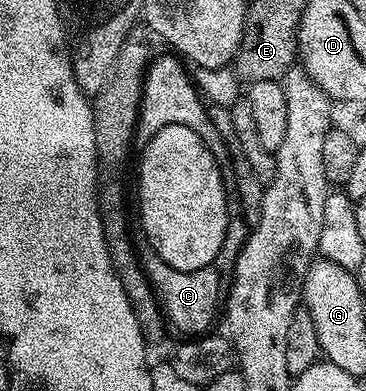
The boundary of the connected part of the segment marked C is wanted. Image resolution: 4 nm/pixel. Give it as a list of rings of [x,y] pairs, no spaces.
[[[149,246],[138,249],[139,263],[143,265],[144,274],[147,276],[159,305],[170,327],[176,328],[179,332],[187,332],[188,337],[195,338],[206,333],[207,328],[215,320],[217,304],[221,302],[223,290],[223,278],[214,265],[202,267],[201,270],[181,271],[173,270]]]

